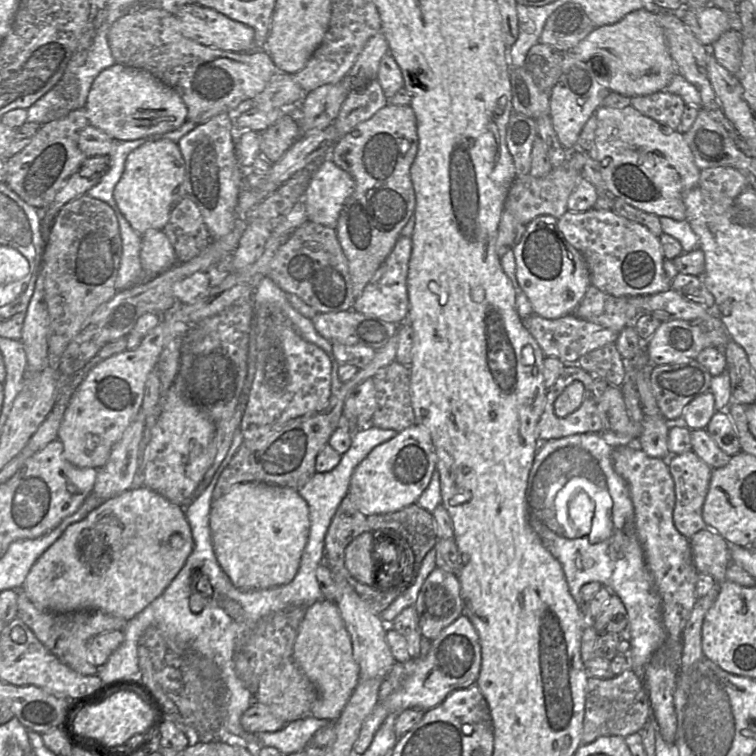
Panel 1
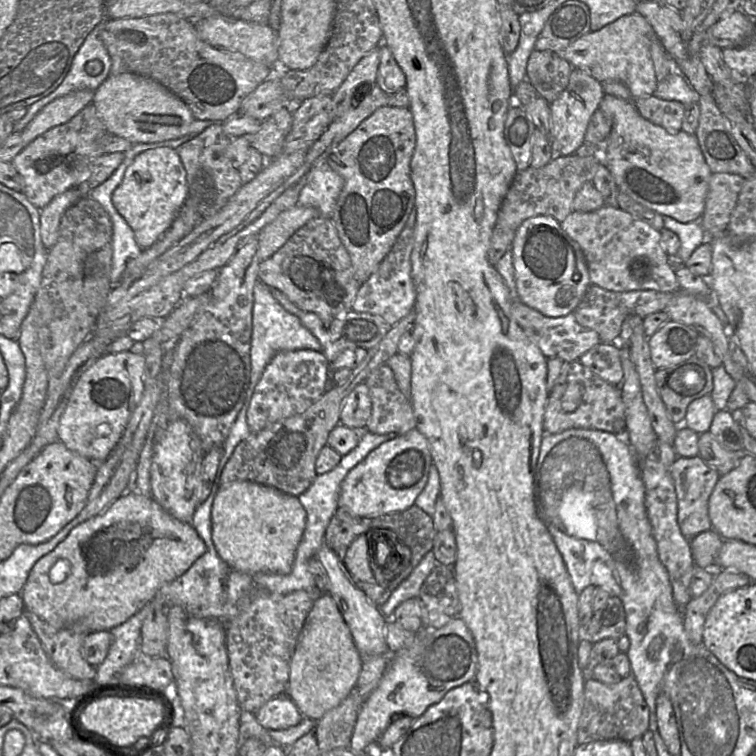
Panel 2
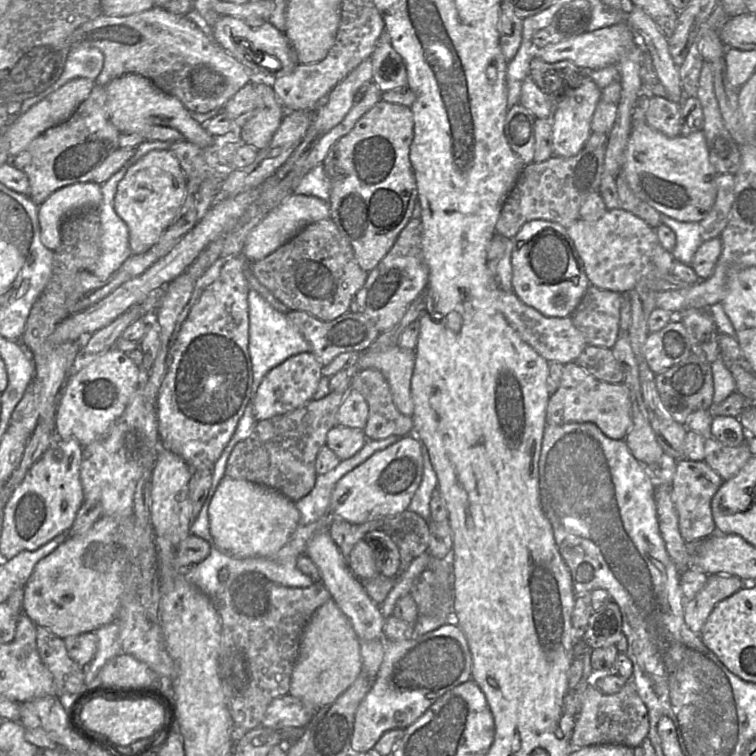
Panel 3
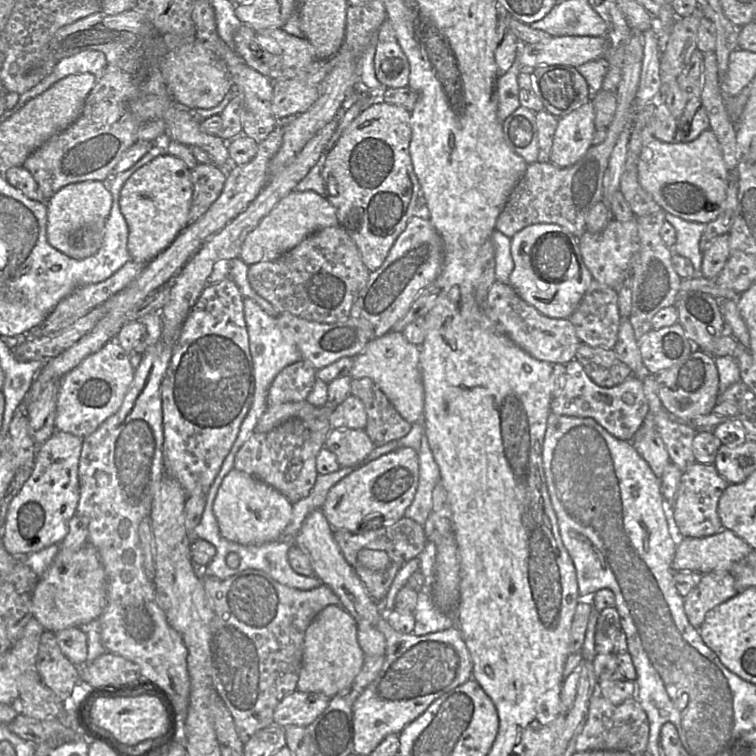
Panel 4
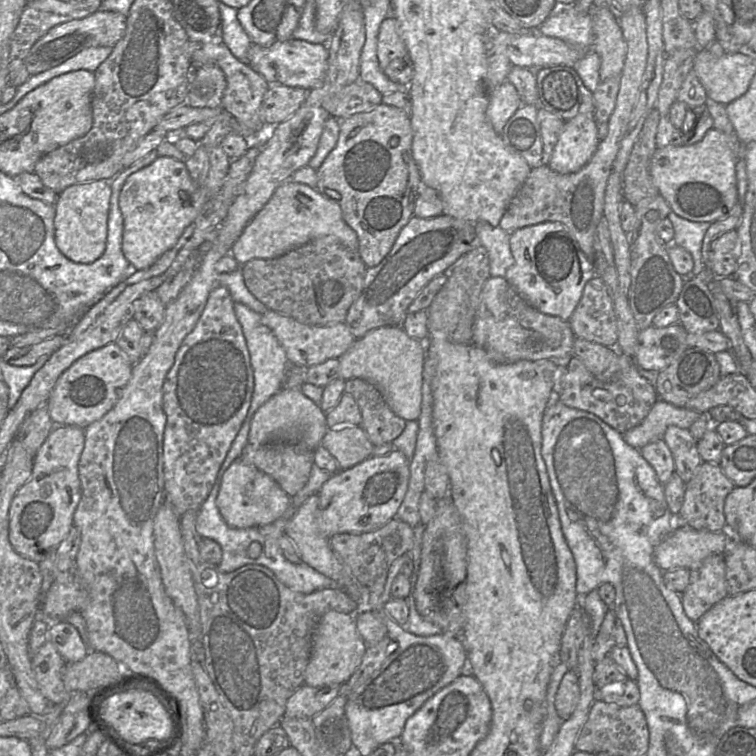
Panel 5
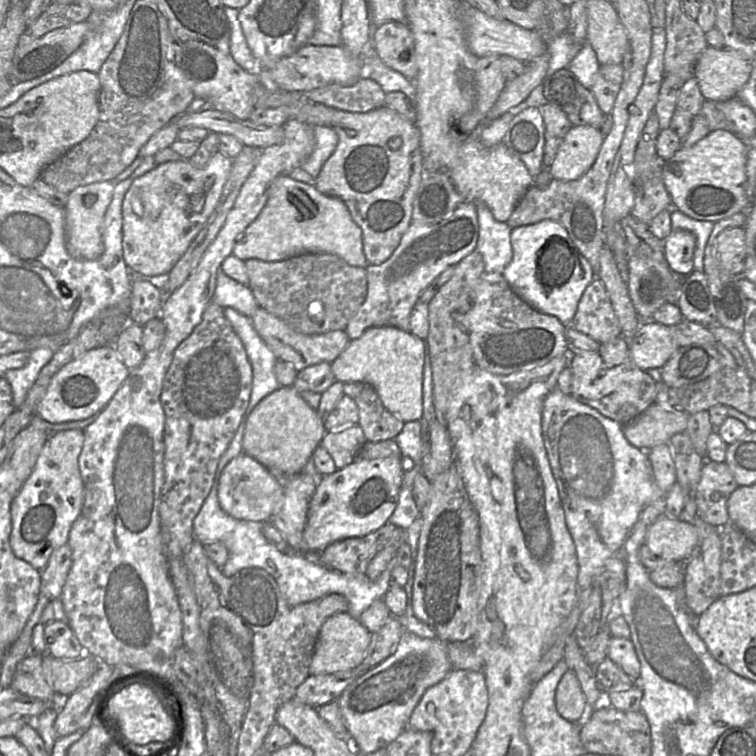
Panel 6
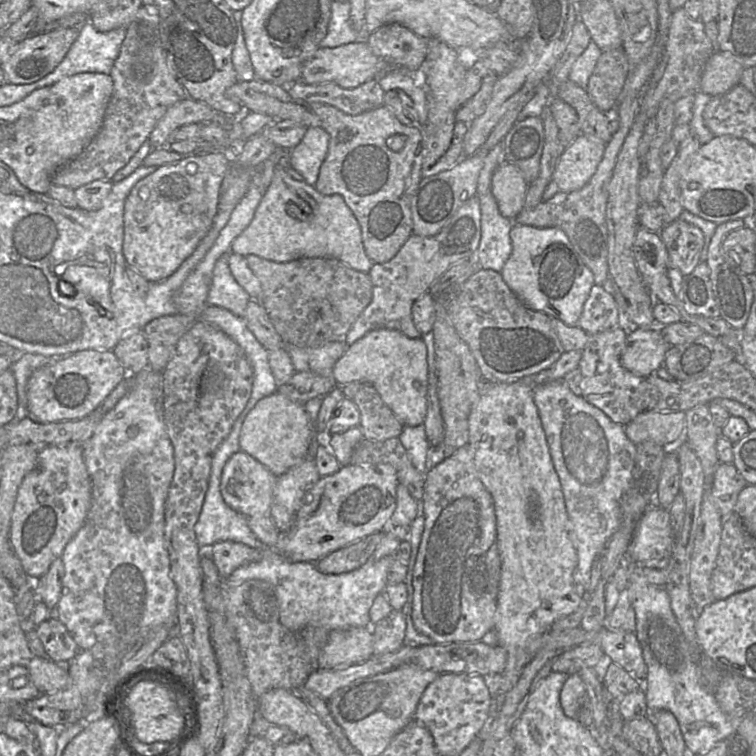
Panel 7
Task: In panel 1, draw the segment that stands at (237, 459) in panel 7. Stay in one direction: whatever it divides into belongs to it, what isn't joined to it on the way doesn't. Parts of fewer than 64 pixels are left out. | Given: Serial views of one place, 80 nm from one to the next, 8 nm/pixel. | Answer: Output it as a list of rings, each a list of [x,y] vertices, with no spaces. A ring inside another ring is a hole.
[[[240,483],[212,502],[210,531],[216,559],[242,590],[288,584],[295,577],[310,530],[309,509],[294,489],[264,483]]]

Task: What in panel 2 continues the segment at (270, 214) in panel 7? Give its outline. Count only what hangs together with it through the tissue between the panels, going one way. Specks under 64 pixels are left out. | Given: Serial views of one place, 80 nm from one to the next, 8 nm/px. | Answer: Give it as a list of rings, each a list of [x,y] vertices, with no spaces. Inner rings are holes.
[[[300,205],[280,213],[257,234],[259,260],[264,261],[272,256],[299,228],[319,216],[320,213],[316,208]]]

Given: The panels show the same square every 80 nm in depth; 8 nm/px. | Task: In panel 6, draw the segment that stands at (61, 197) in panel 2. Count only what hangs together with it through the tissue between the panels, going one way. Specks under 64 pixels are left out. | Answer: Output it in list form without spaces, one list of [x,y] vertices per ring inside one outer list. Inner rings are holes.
[[[110,180],[97,181],[76,187],[68,193],[65,211],[66,249],[77,259],[95,260],[105,251],[102,238],[104,215],[113,196],[114,183]]]

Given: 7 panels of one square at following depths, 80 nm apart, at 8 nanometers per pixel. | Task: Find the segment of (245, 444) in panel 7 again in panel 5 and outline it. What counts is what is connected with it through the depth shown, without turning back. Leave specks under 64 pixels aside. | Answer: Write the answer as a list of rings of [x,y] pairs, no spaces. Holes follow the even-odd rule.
[[[282,387],[253,415],[248,443],[253,445],[298,443],[314,451],[321,444],[327,429],[329,428],[326,425],[326,413],[304,396],[300,388]]]

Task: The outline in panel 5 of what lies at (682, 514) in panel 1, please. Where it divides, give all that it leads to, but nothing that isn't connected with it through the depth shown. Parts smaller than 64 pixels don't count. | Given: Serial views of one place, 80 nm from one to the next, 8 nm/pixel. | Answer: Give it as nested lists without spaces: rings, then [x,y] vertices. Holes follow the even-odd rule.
[[[703,461],[691,480],[685,484],[684,500],[678,513],[680,523],[697,530],[728,531],[724,515],[724,501],[734,487],[733,482],[726,477],[719,465]]]

